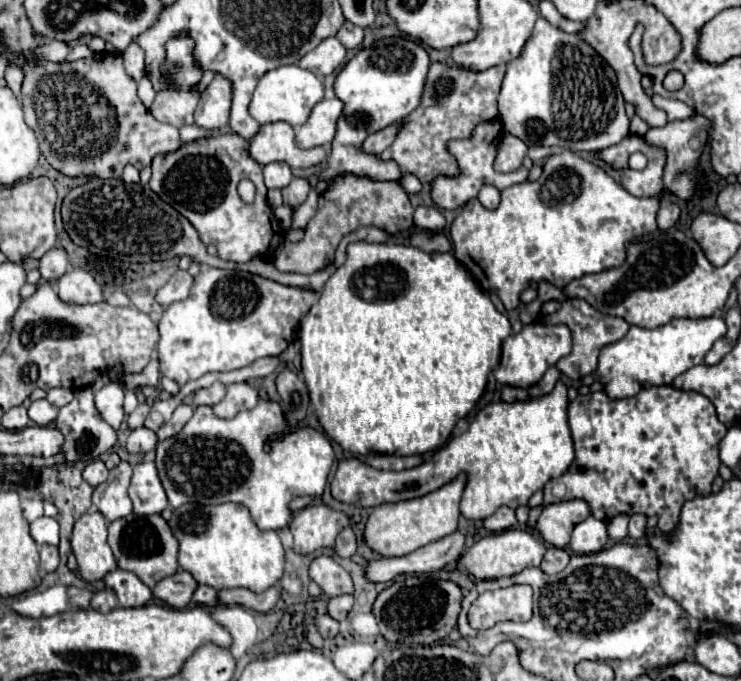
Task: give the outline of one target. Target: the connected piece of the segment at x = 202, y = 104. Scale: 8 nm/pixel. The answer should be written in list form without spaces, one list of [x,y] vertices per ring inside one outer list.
[[[215,76],[203,90],[195,108],[195,126],[203,130],[219,130],[229,124],[231,84],[223,76]]]

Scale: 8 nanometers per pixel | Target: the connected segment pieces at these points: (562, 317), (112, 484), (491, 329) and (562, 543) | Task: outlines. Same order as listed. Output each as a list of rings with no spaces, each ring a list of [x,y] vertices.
[[[581,298],[565,300],[559,312],[543,316],[541,322],[545,322],[545,324],[565,324],[565,326],[569,326],[571,336],[573,336],[573,350],[571,350],[571,354],[563,356],[563,358],[557,362],[557,368],[559,368],[565,376],[569,376],[569,378],[581,378],[581,376],[593,374],[595,368],[597,368],[599,350],[601,350],[605,344],[611,344],[611,342],[621,340],[621,338],[627,334],[627,330],[629,330],[629,324],[627,324],[623,318],[601,314],[601,312],[597,312],[591,304],[587,304],[587,302],[581,300]]]
[[[121,462],[117,468],[109,472],[109,478],[99,484],[93,492],[93,504],[105,516],[105,520],[113,522],[131,514],[131,500],[127,496],[127,488],[131,484],[131,466]]]
[[[351,242],[347,246],[347,260],[343,266],[335,270],[335,274],[327,280],[319,302],[303,316],[297,333],[300,344],[301,371],[311,404],[315,406],[315,414],[319,424],[327,432],[331,440],[335,440],[343,450],[355,456],[367,454],[427,454],[441,448],[459,418],[465,418],[485,392],[489,372],[499,364],[501,344],[511,334],[511,324],[505,314],[501,314],[487,292],[483,292],[477,282],[469,276],[469,272],[455,260],[453,254],[425,254],[415,246],[403,244],[371,244],[371,242]]]
[[[569,500],[545,506],[535,530],[541,534],[541,538],[557,548],[565,548],[569,544],[569,536],[579,520],[585,520],[589,516],[589,508],[583,500]]]

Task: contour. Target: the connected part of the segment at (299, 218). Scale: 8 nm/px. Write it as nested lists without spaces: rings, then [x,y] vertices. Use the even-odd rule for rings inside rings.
[[[315,190],[309,192],[307,200],[295,210],[295,216],[293,216],[293,228],[305,228],[307,222],[313,218],[315,210],[317,210],[317,198],[319,194]]]

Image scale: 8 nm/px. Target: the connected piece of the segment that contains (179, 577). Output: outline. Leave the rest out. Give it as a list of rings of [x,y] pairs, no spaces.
[[[179,570],[173,576],[159,580],[153,588],[153,596],[173,608],[185,608],[191,602],[195,586],[197,582],[193,580],[193,576],[189,576],[189,572],[185,570]]]

